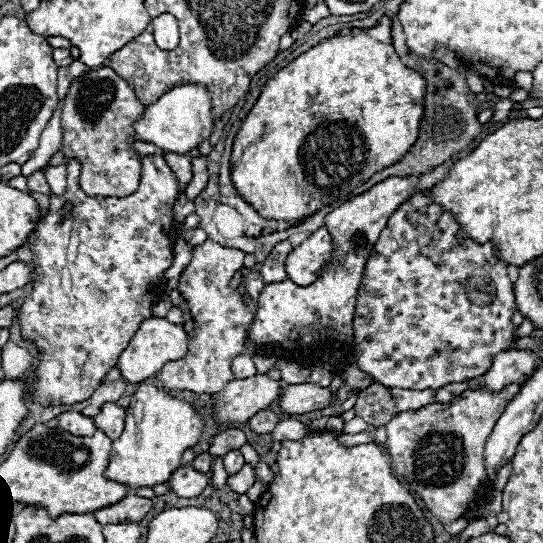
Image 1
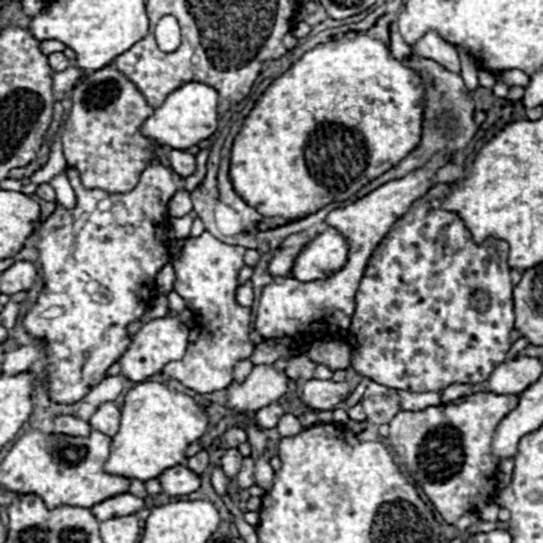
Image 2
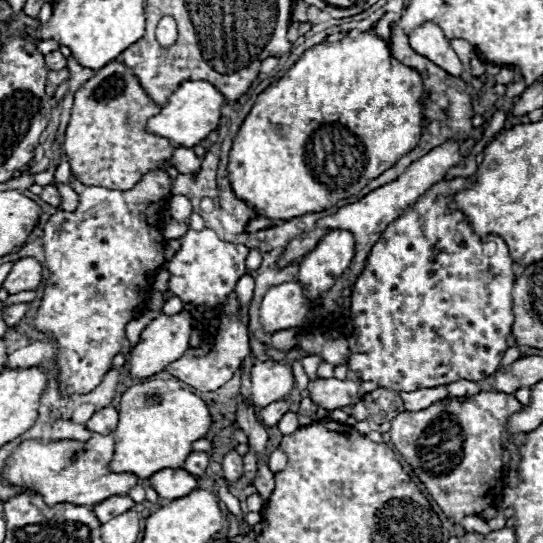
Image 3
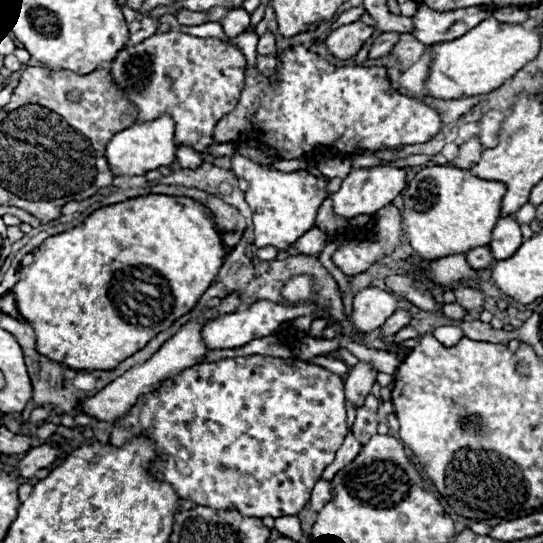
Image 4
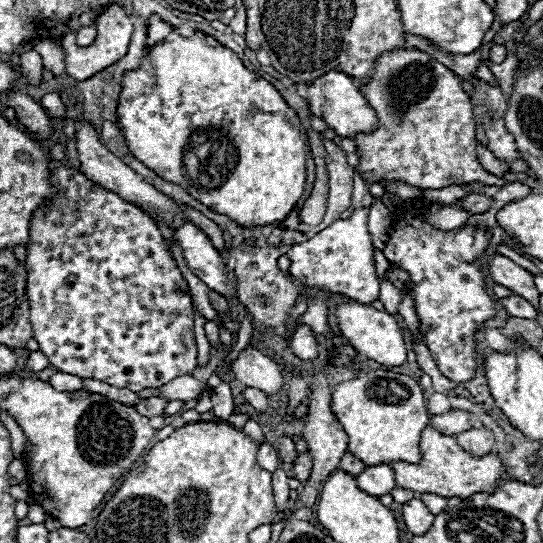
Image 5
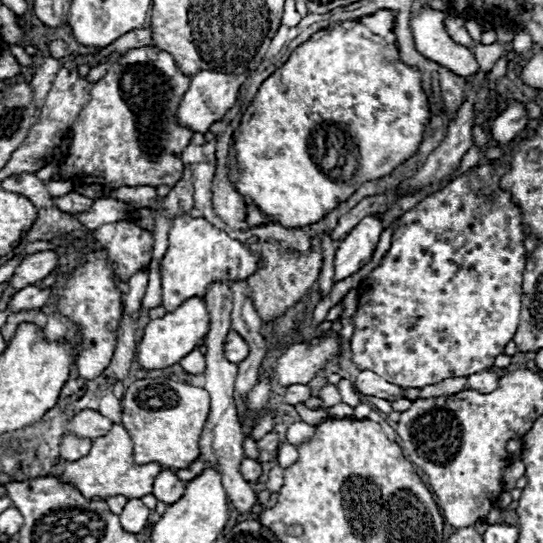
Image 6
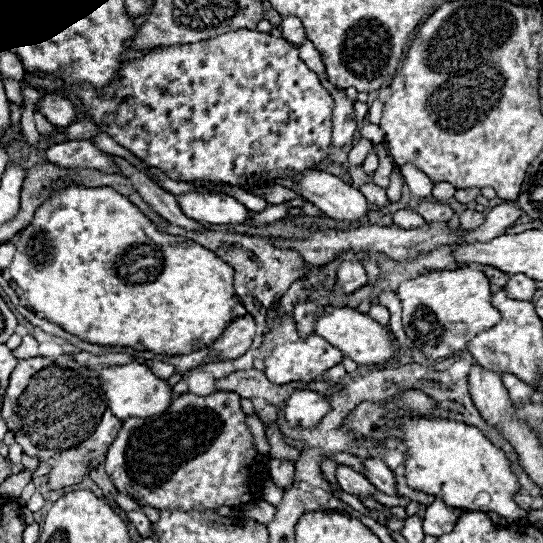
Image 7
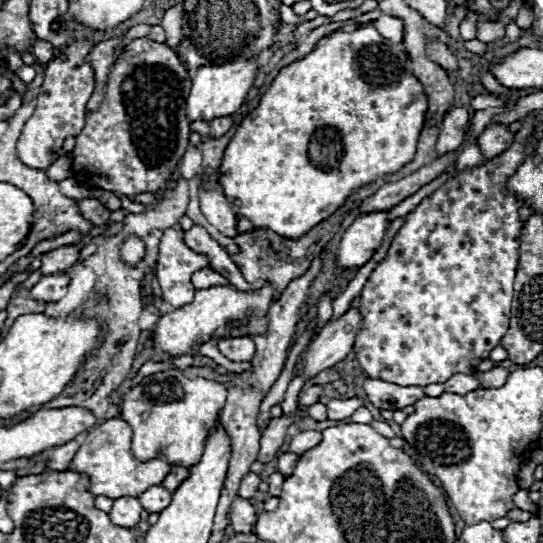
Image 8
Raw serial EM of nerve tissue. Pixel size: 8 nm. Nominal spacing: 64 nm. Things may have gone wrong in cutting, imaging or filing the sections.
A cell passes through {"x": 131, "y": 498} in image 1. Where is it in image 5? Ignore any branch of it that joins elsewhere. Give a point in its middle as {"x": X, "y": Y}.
{"x": 432, "y": 502}

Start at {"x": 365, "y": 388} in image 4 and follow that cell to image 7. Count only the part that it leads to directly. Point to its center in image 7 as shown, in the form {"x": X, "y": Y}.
{"x": 344, "y": 124}

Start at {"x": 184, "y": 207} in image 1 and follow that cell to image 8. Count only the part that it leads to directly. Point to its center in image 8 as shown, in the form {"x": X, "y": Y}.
{"x": 176, "y": 264}

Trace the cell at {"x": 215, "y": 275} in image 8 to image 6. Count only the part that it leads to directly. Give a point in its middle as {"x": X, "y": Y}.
{"x": 220, "y": 446}

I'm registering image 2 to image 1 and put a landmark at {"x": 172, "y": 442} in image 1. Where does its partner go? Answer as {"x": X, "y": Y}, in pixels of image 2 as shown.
{"x": 169, "y": 439}

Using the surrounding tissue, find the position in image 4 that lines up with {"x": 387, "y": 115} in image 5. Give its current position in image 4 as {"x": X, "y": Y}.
{"x": 161, "y": 112}

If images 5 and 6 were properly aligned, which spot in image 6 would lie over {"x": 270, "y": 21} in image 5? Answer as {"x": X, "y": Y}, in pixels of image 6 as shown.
{"x": 263, "y": 18}

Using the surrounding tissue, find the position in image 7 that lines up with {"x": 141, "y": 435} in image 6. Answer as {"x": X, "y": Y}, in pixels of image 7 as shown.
{"x": 474, "y": 326}

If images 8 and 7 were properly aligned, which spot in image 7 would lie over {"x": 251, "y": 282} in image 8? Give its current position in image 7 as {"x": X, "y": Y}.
{"x": 287, "y": 286}

